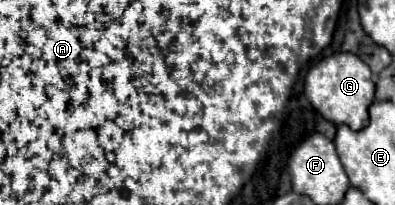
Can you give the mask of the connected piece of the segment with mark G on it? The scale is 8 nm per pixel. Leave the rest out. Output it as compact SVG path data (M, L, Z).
M336 53L328 59L322 59L314 67L310 67L304 79L304 95L312 103L312 107L328 121L342 125L346 123L350 129L360 131L368 125L368 107L374 101L376 83L372 81L370 67L352 53Z

